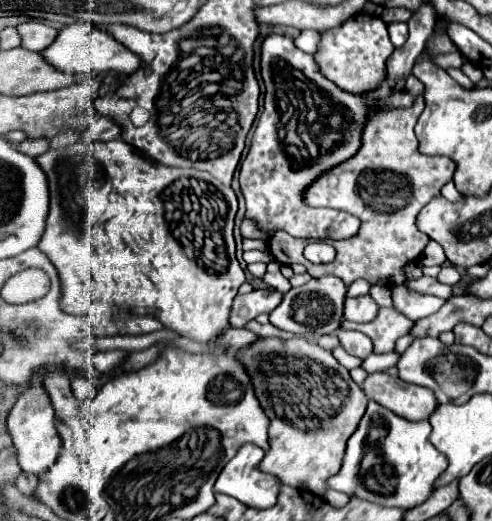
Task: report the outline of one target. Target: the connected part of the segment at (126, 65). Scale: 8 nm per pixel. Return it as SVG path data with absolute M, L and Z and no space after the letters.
M74 23L64 27L56 41L46 47L40 53L54 69L62 71L62 73L76 73L76 75L86 75L86 73L132 73L140 67L140 59L124 49L118 41L114 41L112 37L108 37L108 33L102 33L98 29L94 29L90 23Z

